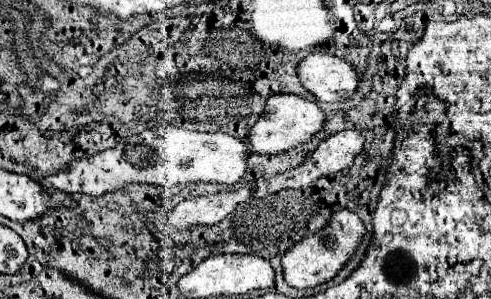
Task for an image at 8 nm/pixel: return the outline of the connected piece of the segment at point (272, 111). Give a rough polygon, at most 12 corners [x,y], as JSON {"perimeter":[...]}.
{"perimeter":[[271,95],[247,151],[277,155],[323,129],[325,113],[299,95]]}

